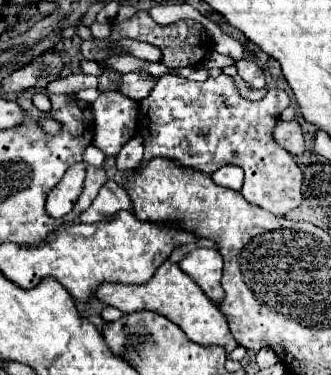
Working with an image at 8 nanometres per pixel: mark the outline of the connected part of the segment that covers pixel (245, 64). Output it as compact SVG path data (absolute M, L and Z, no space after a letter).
M241 59L241 61L237 61L237 63L235 63L235 67L237 67L239 77L243 77L249 85L253 85L255 89L265 87L265 75L263 75L261 67L259 67L255 61Z

